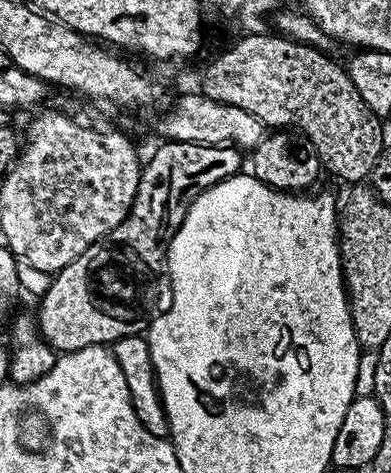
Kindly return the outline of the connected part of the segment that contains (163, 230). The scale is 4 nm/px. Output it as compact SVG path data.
M168 140L160 144L162 146L144 163L137 195L123 224L116 226L100 242L91 244L91 248L87 248L83 256L71 260L67 268L52 275L50 287L39 298L41 307L35 310L37 328L51 349L68 352L79 348L105 346L127 336L144 335L149 329L151 314L145 311L141 301L152 296L153 289L157 286L157 277L160 274L162 277L166 269L169 245L179 224L183 224L191 204L204 190L227 180L242 169L243 154L236 146L204 146Z

